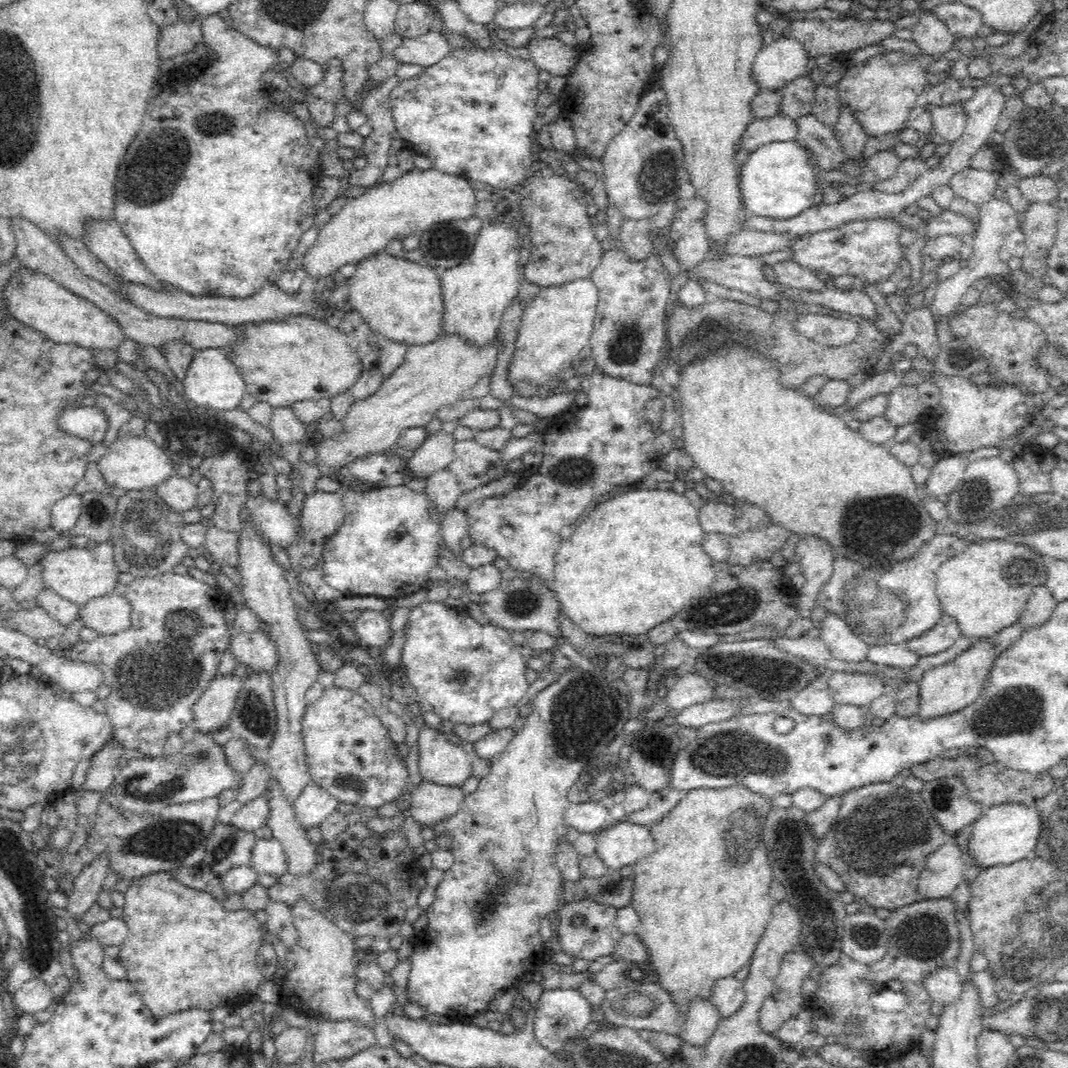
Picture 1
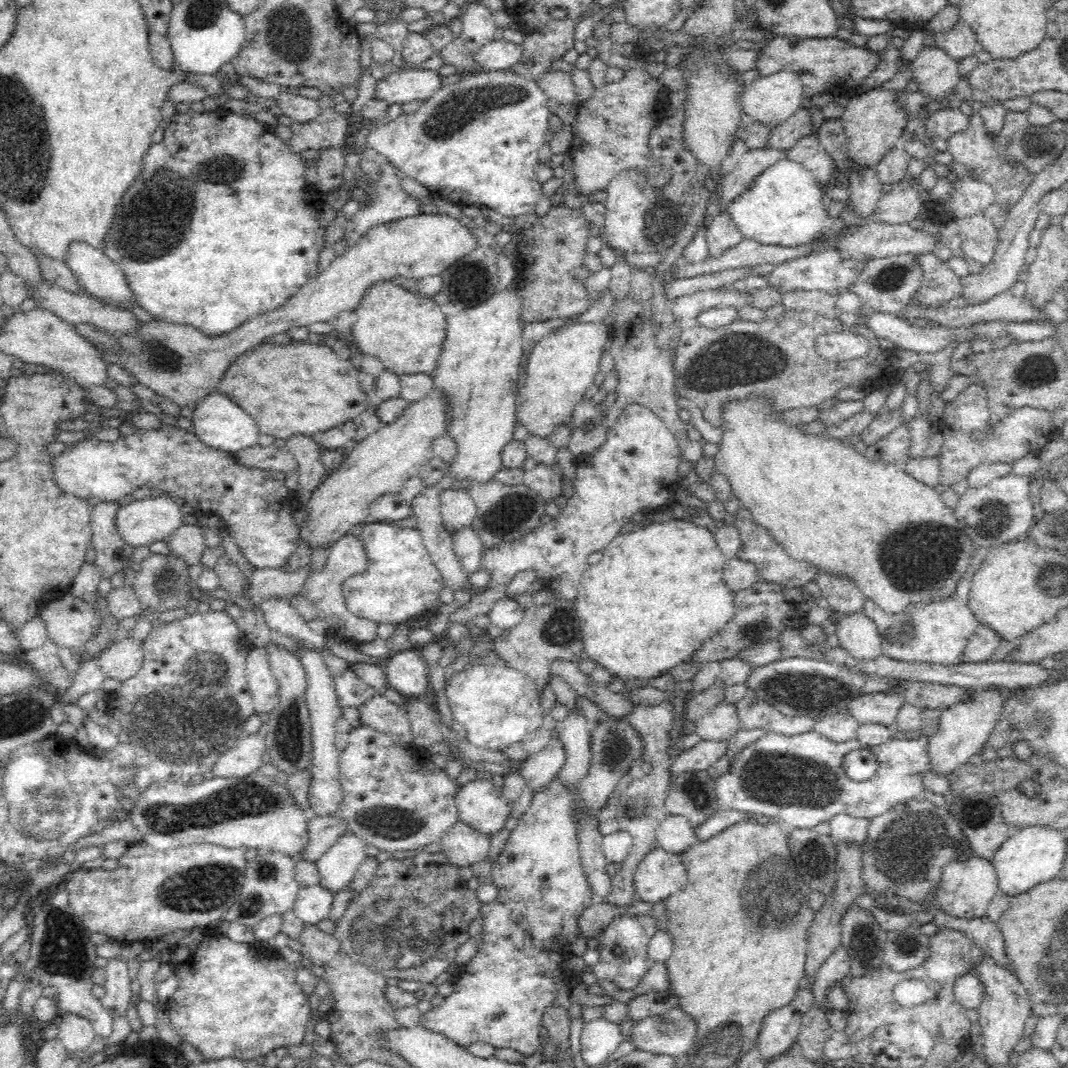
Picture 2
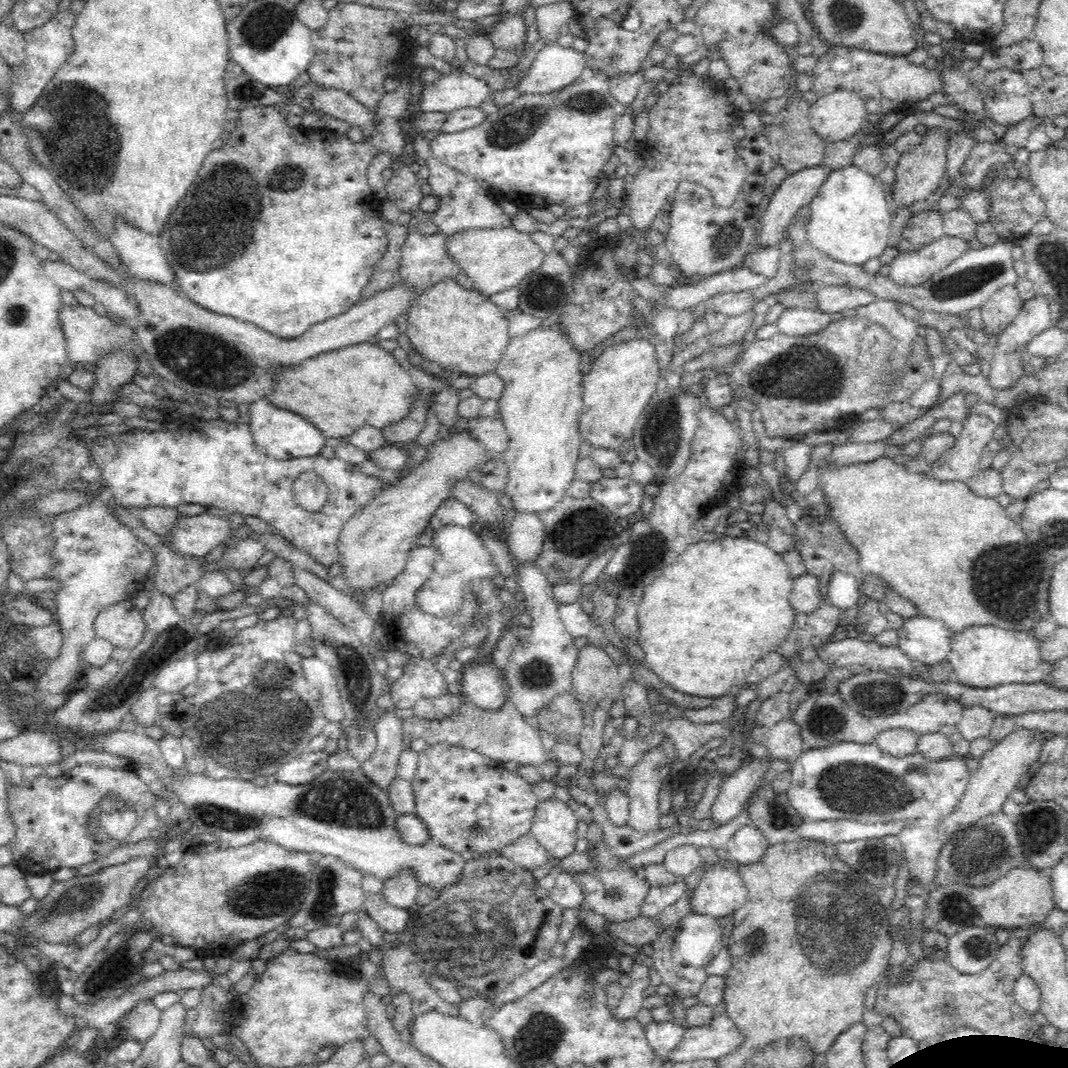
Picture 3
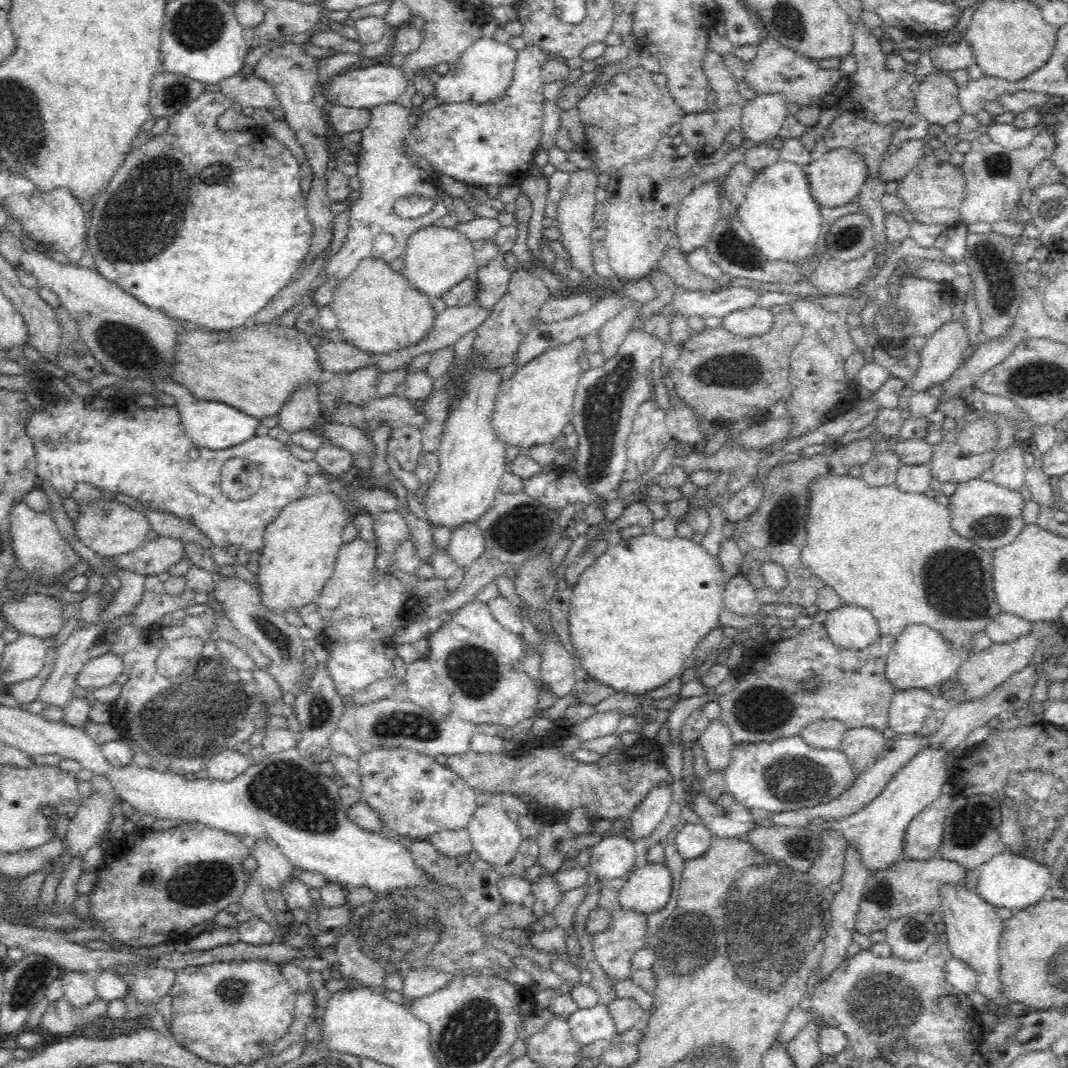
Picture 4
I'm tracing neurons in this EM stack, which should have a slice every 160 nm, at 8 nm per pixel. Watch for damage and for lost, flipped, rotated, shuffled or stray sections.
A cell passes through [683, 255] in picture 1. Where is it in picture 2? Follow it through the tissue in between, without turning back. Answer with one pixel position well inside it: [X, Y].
[723, 234]

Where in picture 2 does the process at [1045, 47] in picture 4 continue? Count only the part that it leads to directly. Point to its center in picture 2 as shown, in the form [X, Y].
[1003, 5]

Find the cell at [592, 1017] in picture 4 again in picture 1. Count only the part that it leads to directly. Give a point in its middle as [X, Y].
[561, 1015]

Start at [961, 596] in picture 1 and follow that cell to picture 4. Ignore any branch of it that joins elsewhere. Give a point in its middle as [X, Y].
[1036, 577]

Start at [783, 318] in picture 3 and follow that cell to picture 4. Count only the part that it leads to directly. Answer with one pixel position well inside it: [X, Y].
[754, 321]

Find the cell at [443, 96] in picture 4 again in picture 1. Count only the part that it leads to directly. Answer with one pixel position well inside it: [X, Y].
[519, 16]

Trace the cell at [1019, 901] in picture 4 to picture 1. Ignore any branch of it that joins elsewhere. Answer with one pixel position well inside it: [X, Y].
[1005, 834]

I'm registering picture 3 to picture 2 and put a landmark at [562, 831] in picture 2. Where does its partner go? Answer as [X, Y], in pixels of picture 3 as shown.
[628, 839]

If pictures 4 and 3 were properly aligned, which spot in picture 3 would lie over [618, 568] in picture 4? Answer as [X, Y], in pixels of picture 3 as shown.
[685, 576]

